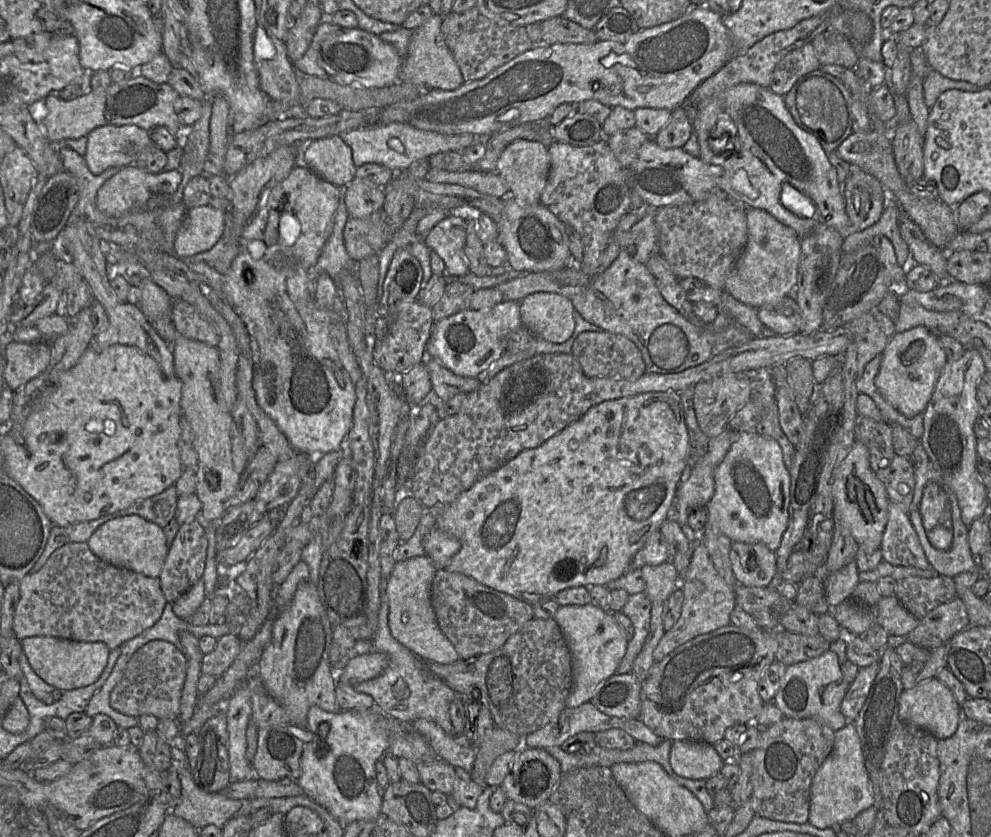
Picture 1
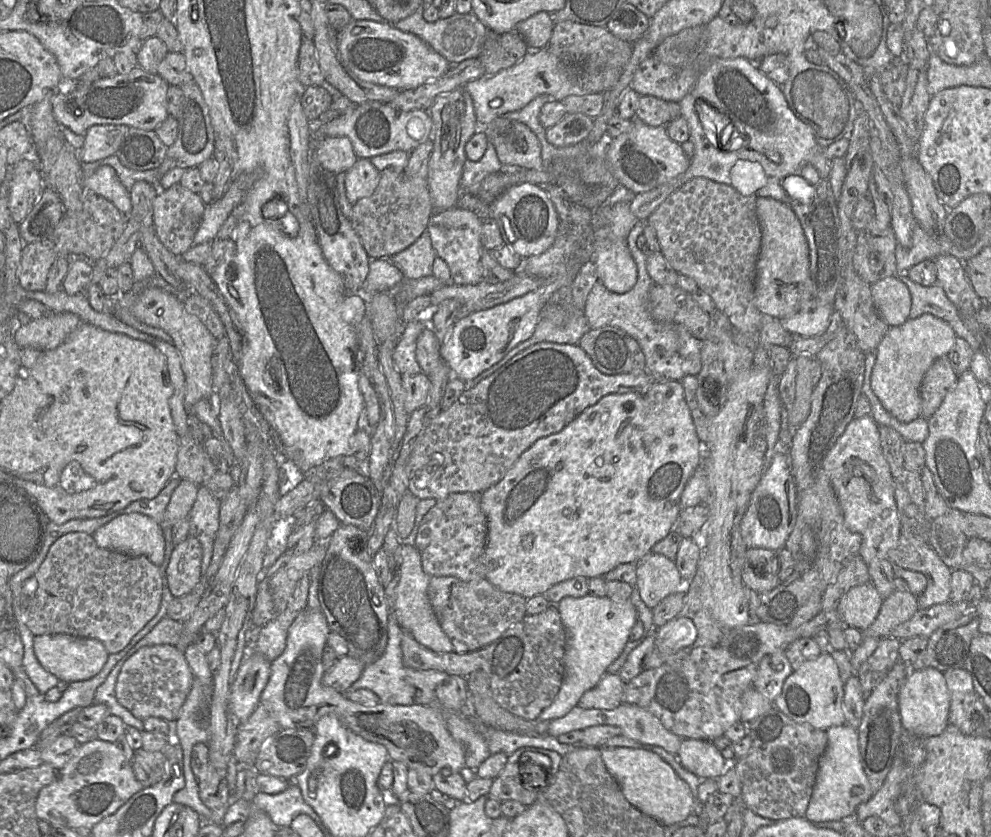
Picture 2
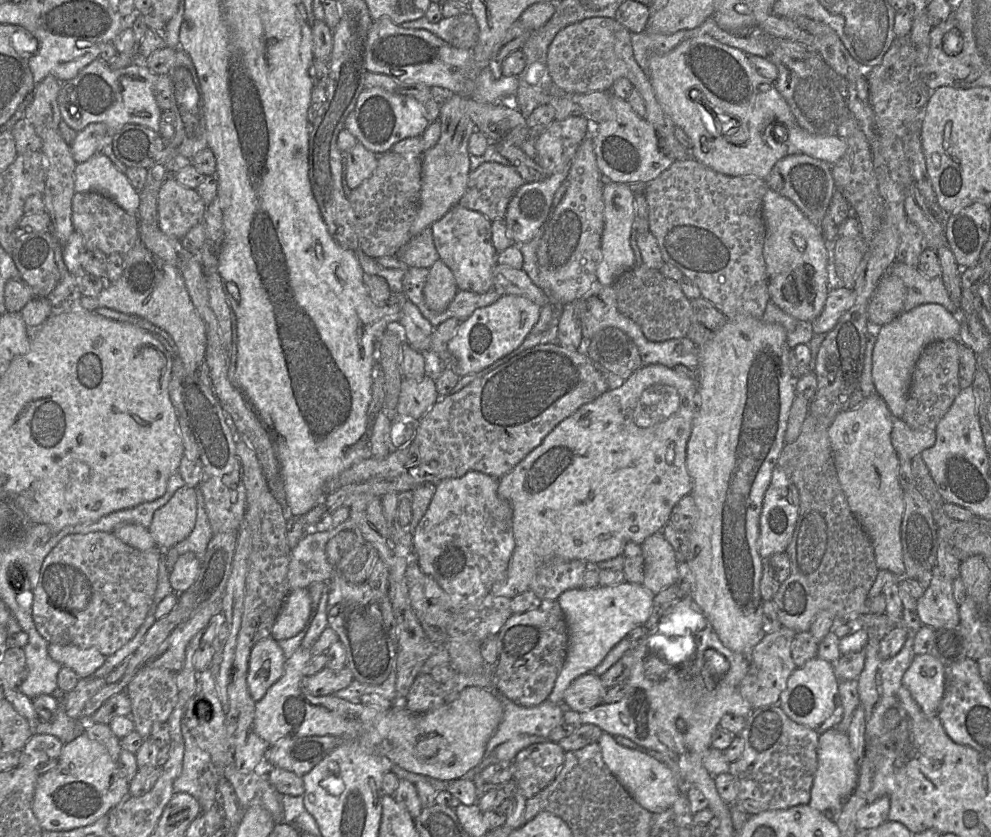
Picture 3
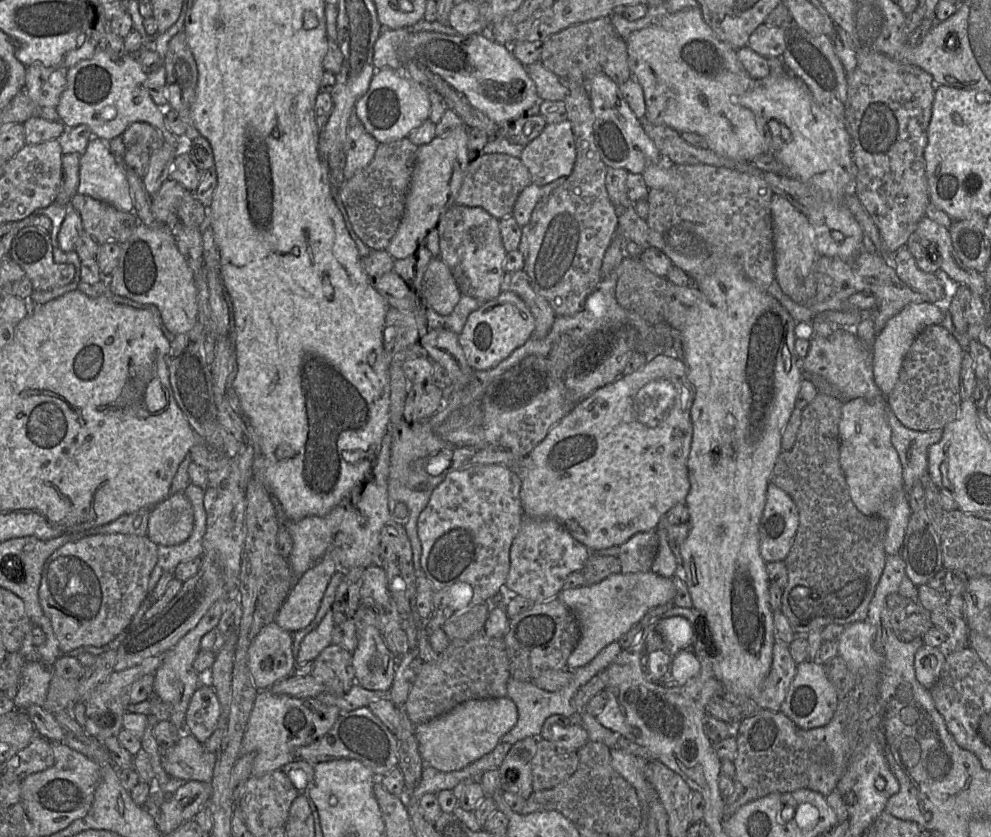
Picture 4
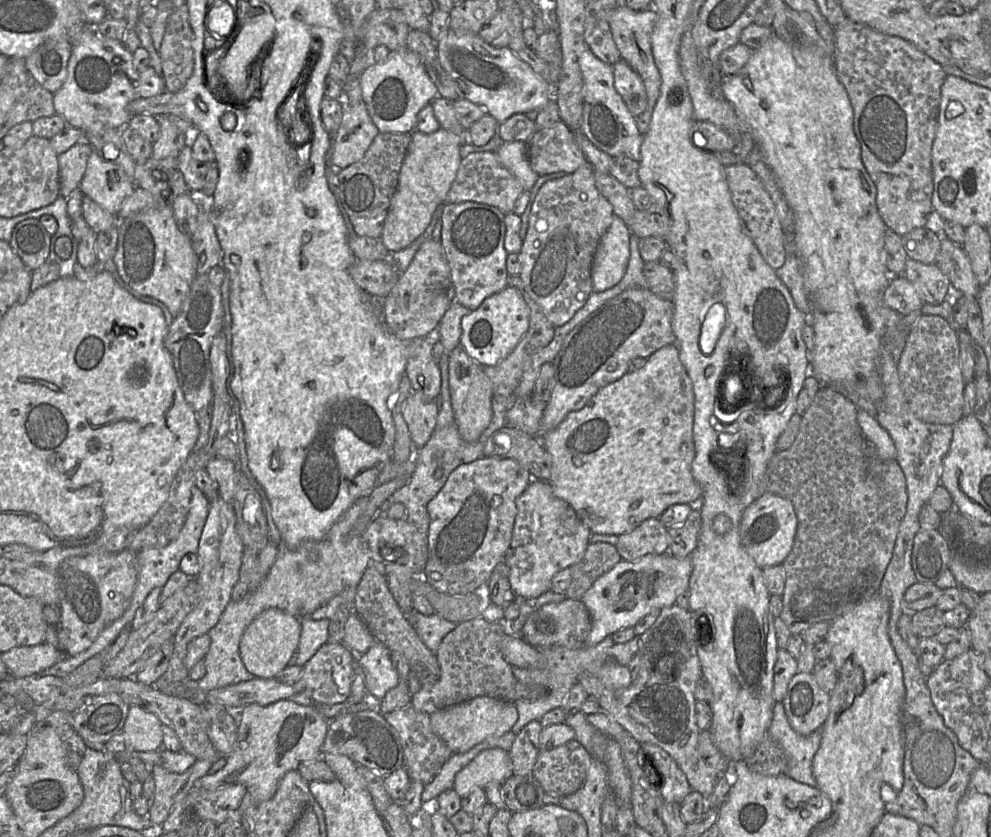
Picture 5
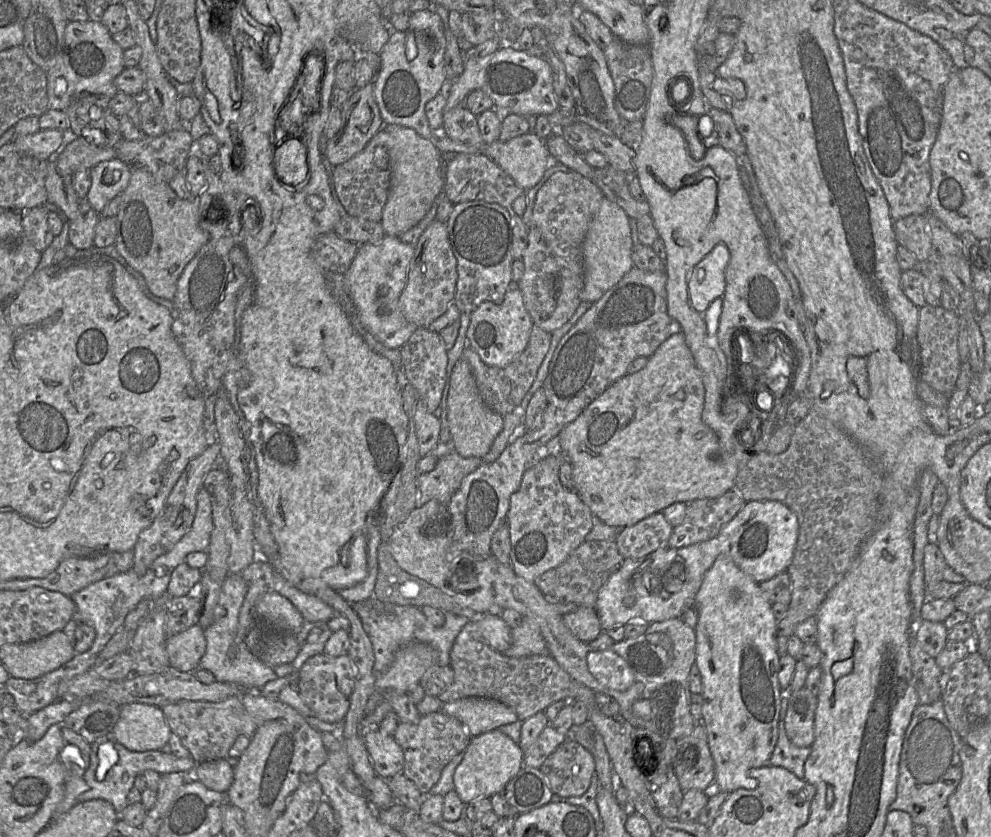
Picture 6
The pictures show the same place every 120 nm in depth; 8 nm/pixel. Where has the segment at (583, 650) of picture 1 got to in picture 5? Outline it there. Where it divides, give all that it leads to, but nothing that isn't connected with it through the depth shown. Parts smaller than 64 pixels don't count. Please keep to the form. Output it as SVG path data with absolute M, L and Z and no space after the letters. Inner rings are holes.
M671 553L649 554L635 561L621 560L598 578L581 599L592 619L592 629L585 646L597 645L619 630L633 628L653 610L676 604L677 597L689 590L691 573L690 557L678 559Z

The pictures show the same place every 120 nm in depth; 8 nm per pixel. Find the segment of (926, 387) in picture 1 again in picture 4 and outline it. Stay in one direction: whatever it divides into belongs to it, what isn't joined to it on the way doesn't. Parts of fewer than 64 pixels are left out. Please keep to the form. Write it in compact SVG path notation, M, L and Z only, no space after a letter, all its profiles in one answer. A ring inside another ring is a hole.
M930 302L912 303L891 317L884 328L877 333L873 344L873 376L882 394L887 397L899 378L903 360L916 336L928 325L941 324L945 311Z

